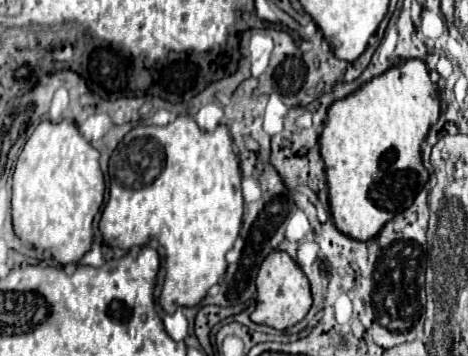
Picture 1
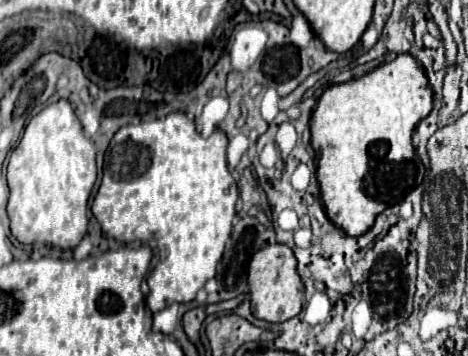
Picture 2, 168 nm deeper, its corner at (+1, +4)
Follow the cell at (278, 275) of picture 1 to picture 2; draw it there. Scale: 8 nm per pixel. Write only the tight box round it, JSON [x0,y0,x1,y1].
[248,243,304,323]

